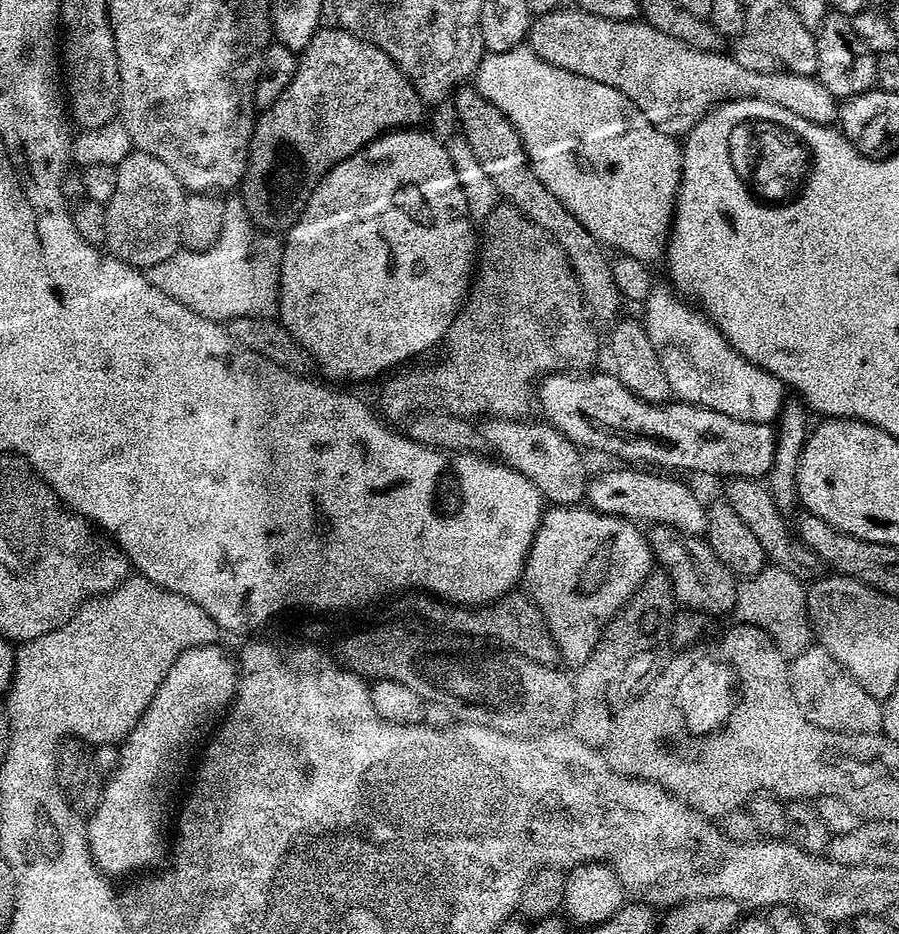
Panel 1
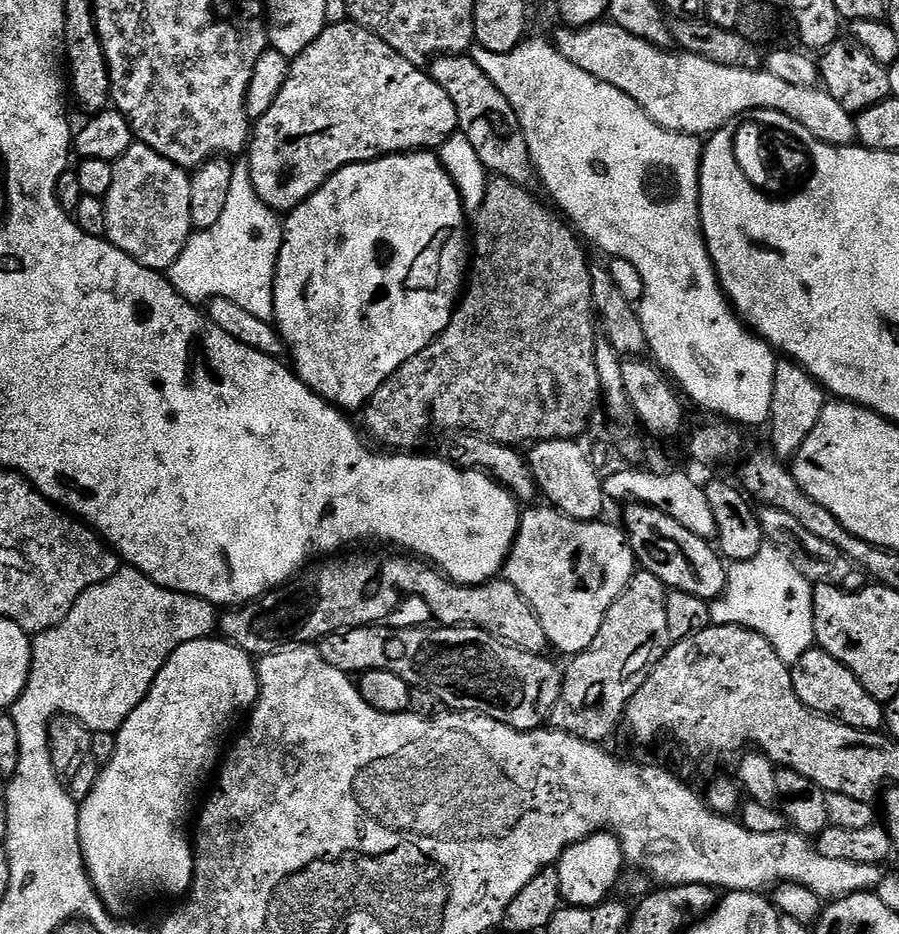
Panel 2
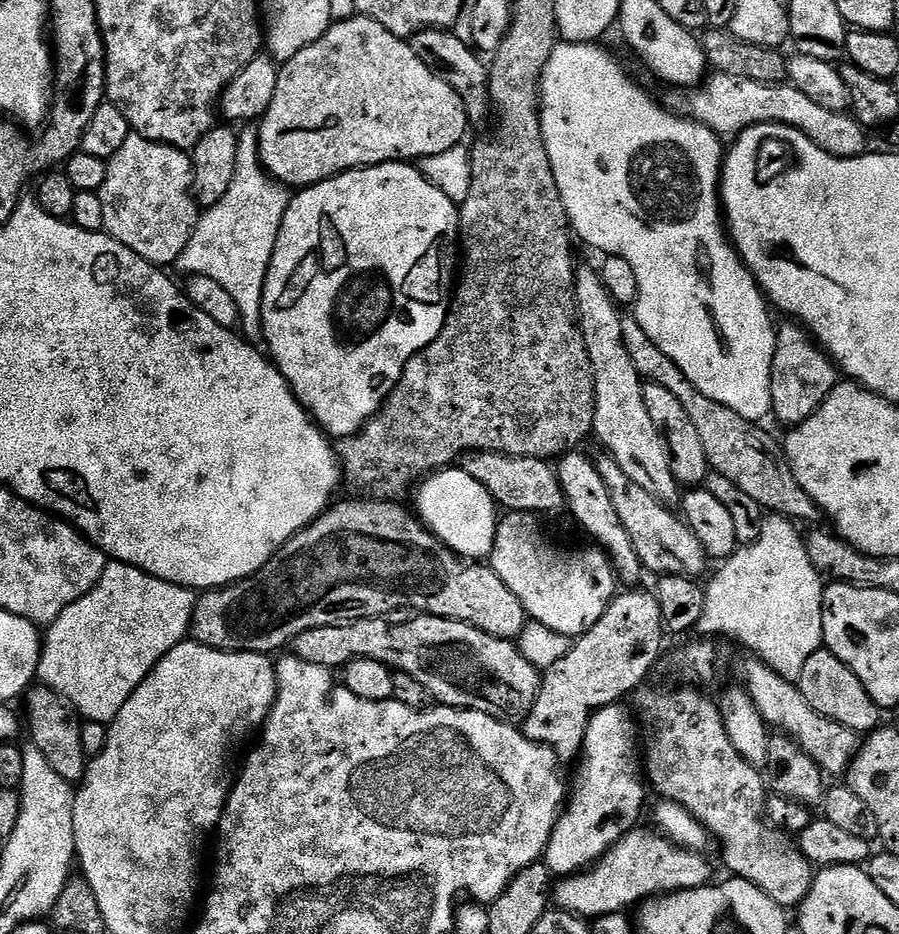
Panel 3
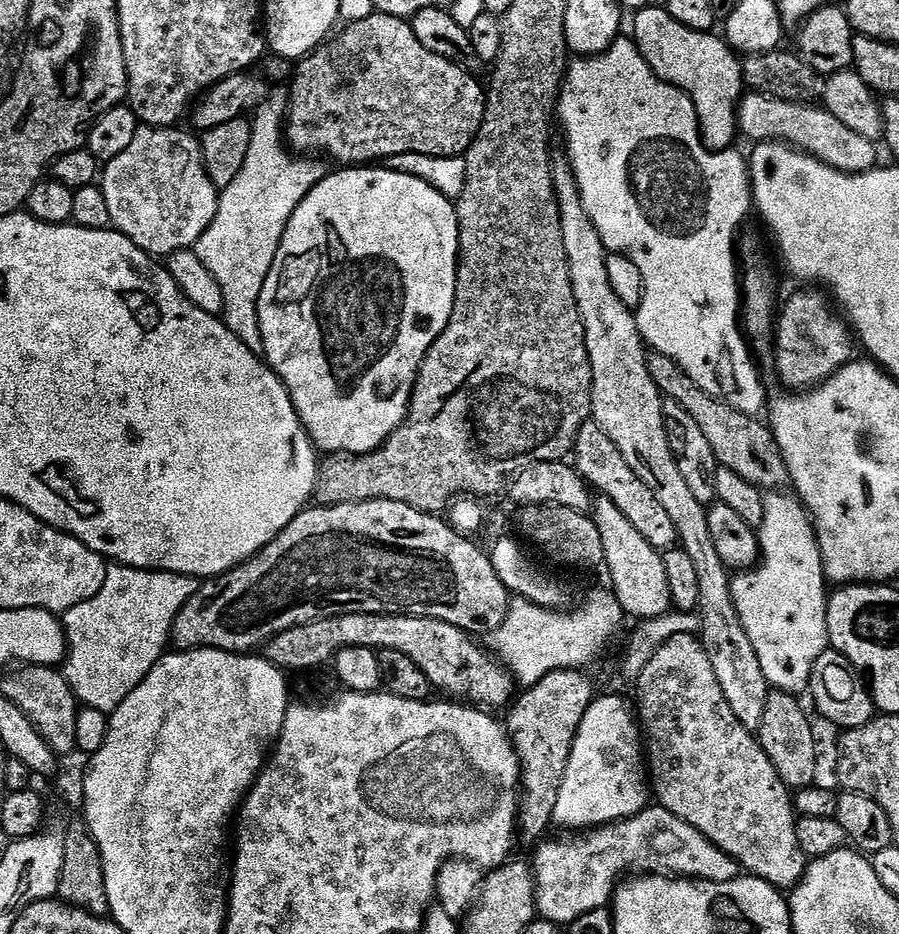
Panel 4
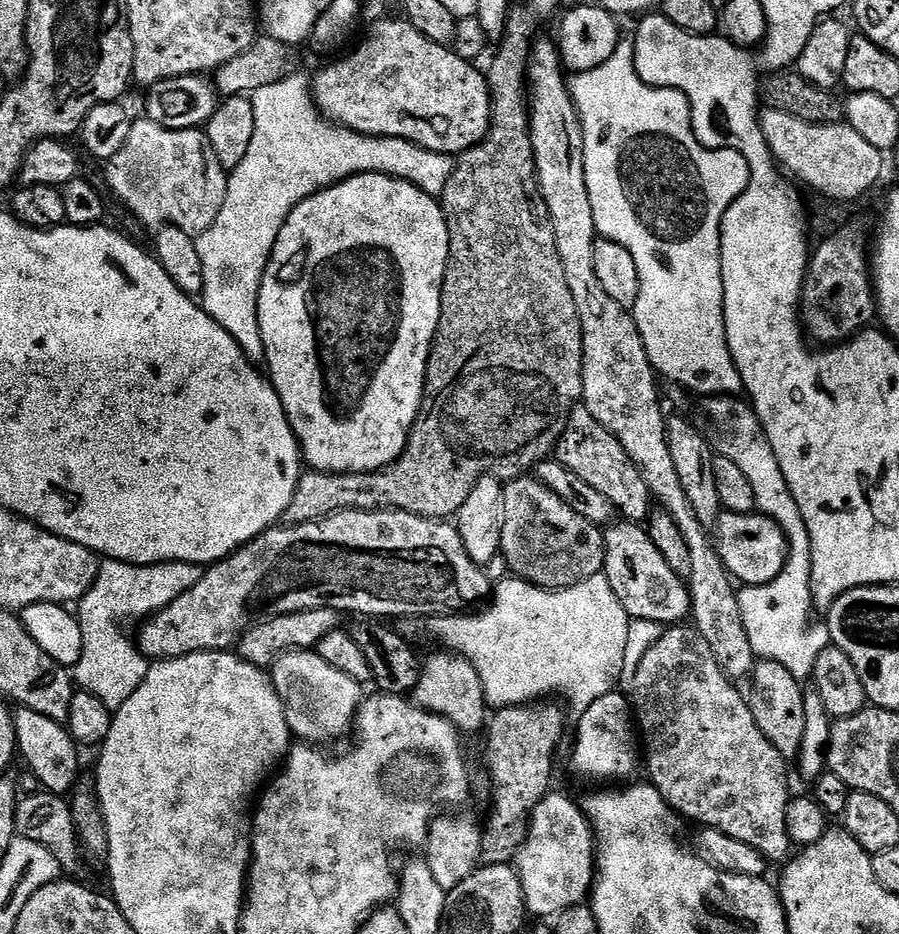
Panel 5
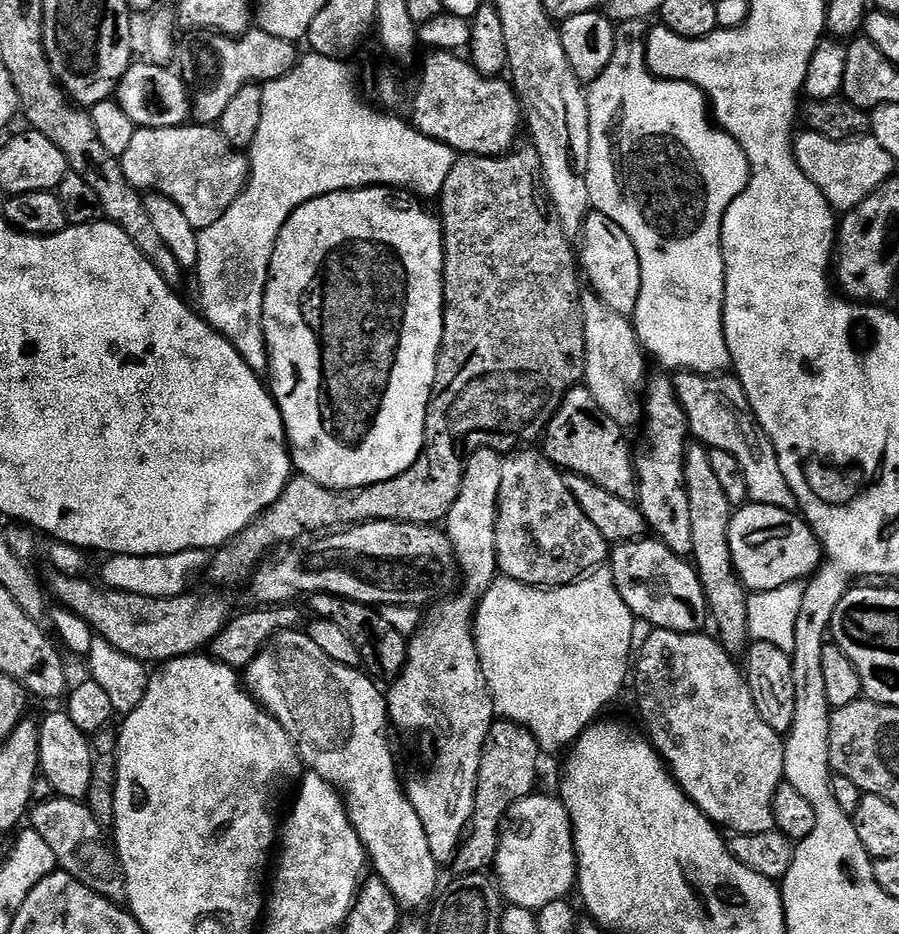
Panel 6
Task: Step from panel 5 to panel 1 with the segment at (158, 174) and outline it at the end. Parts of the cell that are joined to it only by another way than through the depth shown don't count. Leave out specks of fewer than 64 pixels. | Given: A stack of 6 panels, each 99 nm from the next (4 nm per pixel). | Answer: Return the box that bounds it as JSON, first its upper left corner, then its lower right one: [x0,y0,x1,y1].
[106,151,188,270]

